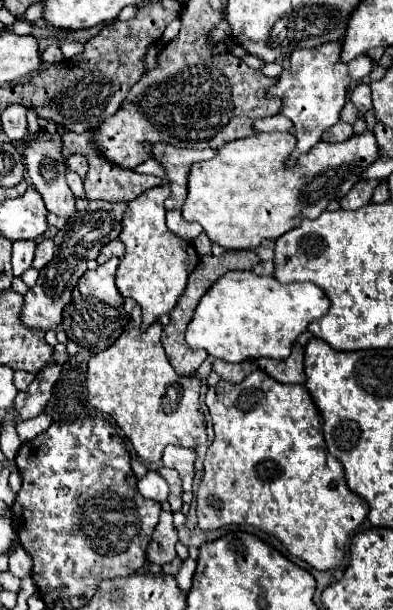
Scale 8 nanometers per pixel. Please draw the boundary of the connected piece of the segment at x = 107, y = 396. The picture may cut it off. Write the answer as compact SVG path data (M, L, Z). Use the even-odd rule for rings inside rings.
M134 306L130 314L130 322L126 330L120 334L120 338L106 348L104 352L94 354L88 360L88 374L86 374L86 386L88 386L88 402L114 418L114 422L120 426L120 430L126 434L126 438L132 442L136 454L144 462L158 462L162 456L162 450L168 444L174 446L184 446L184 448L198 448L206 444L206 424L204 424L204 414L200 406L200 378L190 376L182 378L174 372L170 366L164 348L160 344L160 334L162 328L160 324L152 324L146 332L140 332L140 308Z

